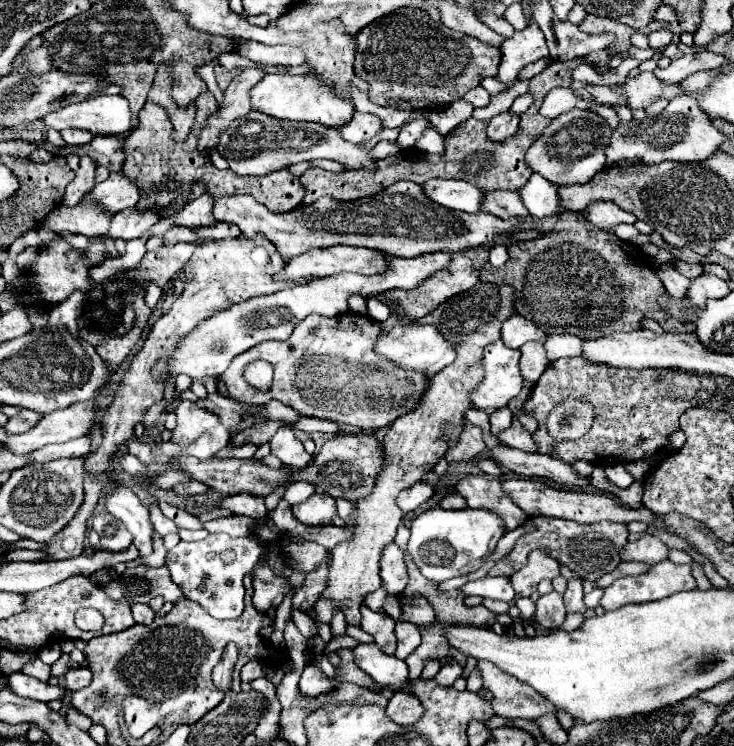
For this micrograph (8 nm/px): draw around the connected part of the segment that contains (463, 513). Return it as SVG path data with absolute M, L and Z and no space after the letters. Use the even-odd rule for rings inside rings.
M427 510L411 520L411 538L407 554L417 564L421 574L431 582L443 582L457 576L467 576L479 570L495 550L497 540L505 534L499 516L487 510Z

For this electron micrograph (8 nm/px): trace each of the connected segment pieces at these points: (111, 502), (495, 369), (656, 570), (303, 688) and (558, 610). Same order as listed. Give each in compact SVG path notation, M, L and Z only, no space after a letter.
M113 484L111 490L105 494L105 510L127 526L127 530L133 534L133 544L139 548L141 556L149 556L153 552L151 548L153 524L149 520L149 510L139 502L131 488L123 484Z
M501 340L485 346L483 370L485 376L471 392L473 408L481 410L499 410L513 400L521 388L523 378L519 374L519 350L507 348Z
M661 560L657 564L653 564L649 568L649 572L639 574L639 576L623 576L619 580L615 580L611 586L605 588L605 594L601 598L601 606L605 610L617 610L619 606L625 604L643 604L643 602L655 602L661 598L667 598L671 594L683 592L683 590L695 590L697 582L691 574L691 566L689 564L673 564L671 560Z
M305 666L301 680L299 680L299 692L303 696L319 696L323 692L333 690L331 680L317 668L317 666Z
M553 590L545 596L539 596L537 604L539 604L539 626L553 630L563 624L567 610L563 604L563 596L559 592Z

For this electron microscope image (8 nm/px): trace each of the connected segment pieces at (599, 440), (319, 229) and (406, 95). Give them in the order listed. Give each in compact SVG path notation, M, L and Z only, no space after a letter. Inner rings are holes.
M559 358L551 362L543 376L537 380L537 386L525 402L525 412L539 422L539 430L531 434L539 454L551 454L567 464L585 460L595 466L607 468L639 460L645 454L653 454L663 448L669 436L679 430L679 416L687 408L707 402L713 394L715 382L707 376L657 368L609 368L587 364L581 358ZM569 396L579 396L581 400L593 404L593 426L583 438L557 442L547 432L547 416L559 404L559 400Z
M395 182L383 192L361 198L355 202L337 202L331 198L321 198L311 206L295 208L283 216L269 212L263 204L255 202L251 196L225 196L217 200L213 206L213 218L217 222L233 222L241 228L245 238L253 238L257 234L271 240L279 254L283 256L299 256L311 248L327 248L327 246L365 246L375 248L399 258L417 258L421 254L431 252L467 252L485 244L493 244L499 238L505 238L507 244L527 242L541 236L549 236L557 224L557 216L545 218L511 218L501 220L493 214L465 214L443 208L435 204L423 188L415 182Z
M401 8L383 20L371 22L355 36L355 74L369 82L369 100L377 106L391 106L397 110L439 110L475 88L485 76L495 76L499 68L499 48L487 48L473 36L455 32L441 22L433 22L427 12L415 8Z

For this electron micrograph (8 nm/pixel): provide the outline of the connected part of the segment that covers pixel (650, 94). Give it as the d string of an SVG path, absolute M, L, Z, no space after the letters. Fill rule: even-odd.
M643 72L635 78L627 78L625 82L617 84L613 88L617 94L623 96L625 104L635 110L635 108L647 108L651 102L657 102L661 98L675 98L679 94L679 86L675 84L659 84L659 80L655 80L653 72Z

